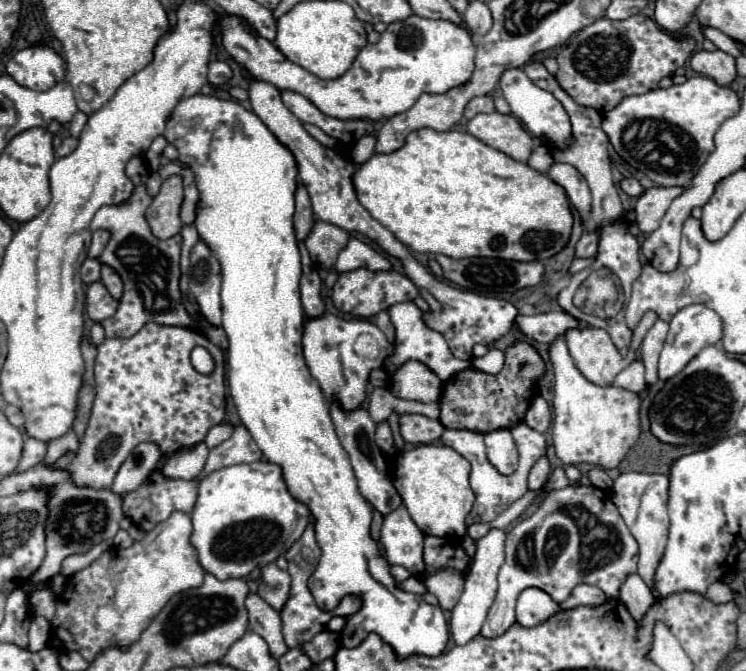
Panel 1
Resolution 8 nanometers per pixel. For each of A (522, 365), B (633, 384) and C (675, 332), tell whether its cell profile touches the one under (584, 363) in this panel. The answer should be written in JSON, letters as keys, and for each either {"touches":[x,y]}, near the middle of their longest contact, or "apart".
{"A":"apart","B":{"touches":[621,371]},"C":"apart"}

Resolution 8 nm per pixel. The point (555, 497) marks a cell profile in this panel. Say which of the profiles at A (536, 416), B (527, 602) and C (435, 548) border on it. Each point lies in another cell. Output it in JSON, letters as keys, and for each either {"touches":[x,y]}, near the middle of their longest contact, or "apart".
{"A":"apart","B":{"touches":[541,590]},"C":"apart"}

